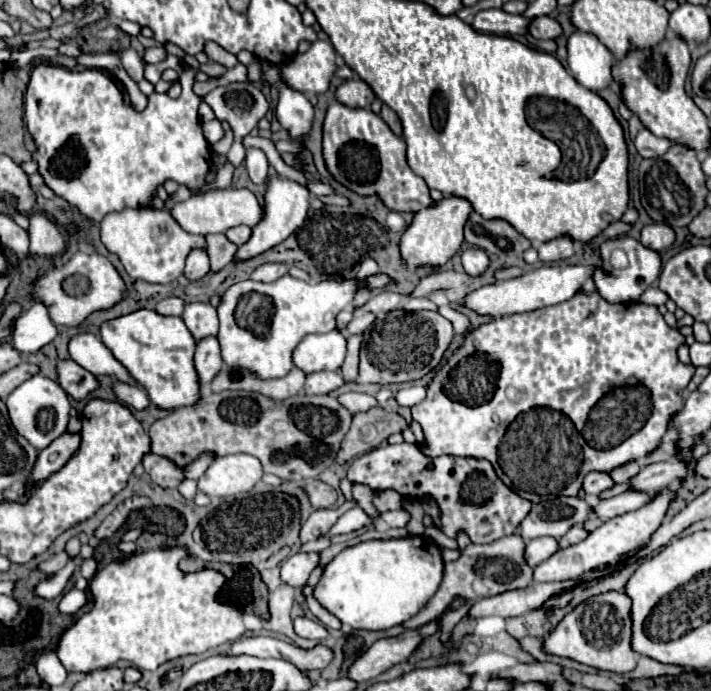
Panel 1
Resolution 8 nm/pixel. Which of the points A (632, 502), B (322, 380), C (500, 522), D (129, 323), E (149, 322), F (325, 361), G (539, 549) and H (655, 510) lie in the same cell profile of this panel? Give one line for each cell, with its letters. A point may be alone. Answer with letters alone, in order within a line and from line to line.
A
B
C
D E
F
G
H

